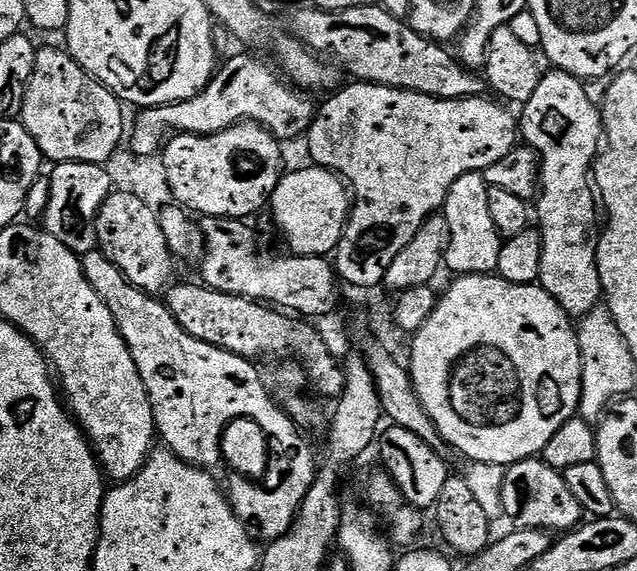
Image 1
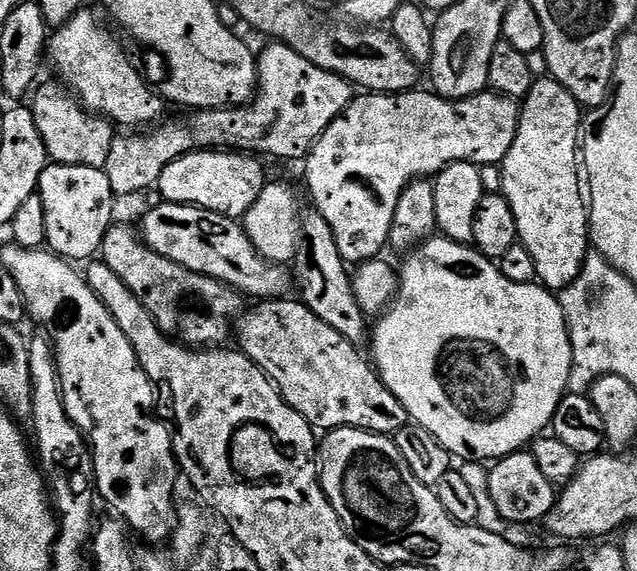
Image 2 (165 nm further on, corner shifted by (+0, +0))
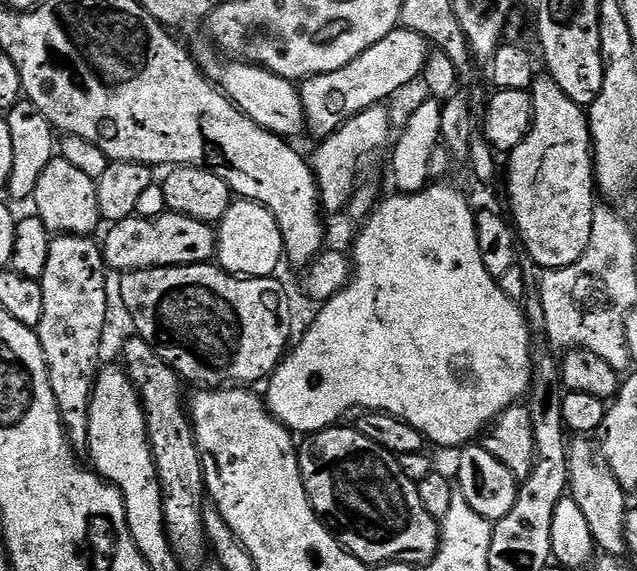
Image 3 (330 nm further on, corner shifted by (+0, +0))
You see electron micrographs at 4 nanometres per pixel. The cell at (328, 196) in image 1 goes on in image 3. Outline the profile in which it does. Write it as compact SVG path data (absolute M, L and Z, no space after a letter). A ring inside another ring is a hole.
M243 198L233 199L226 214L219 220L216 228L215 263L231 276L271 277L272 272L284 260L284 243L282 230L278 230L278 222L270 210L266 210L258 202Z

